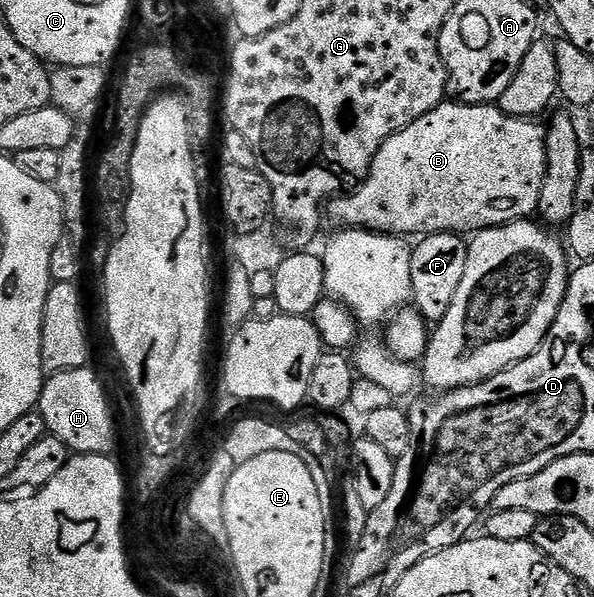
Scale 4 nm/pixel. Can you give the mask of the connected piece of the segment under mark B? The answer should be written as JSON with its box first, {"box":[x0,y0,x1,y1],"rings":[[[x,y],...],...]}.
{"box":[325,101,547,237],"rings":[[[444,101],[425,113],[425,117],[417,117],[413,125],[389,137],[389,141],[377,149],[377,157],[373,157],[367,174],[369,182],[360,183],[346,197],[330,200],[325,207],[326,218],[332,219],[339,229],[356,227],[400,237],[440,235],[442,231],[478,233],[486,227],[526,219],[539,210],[547,164],[546,140],[544,124],[535,119],[506,115],[495,105]]]}

